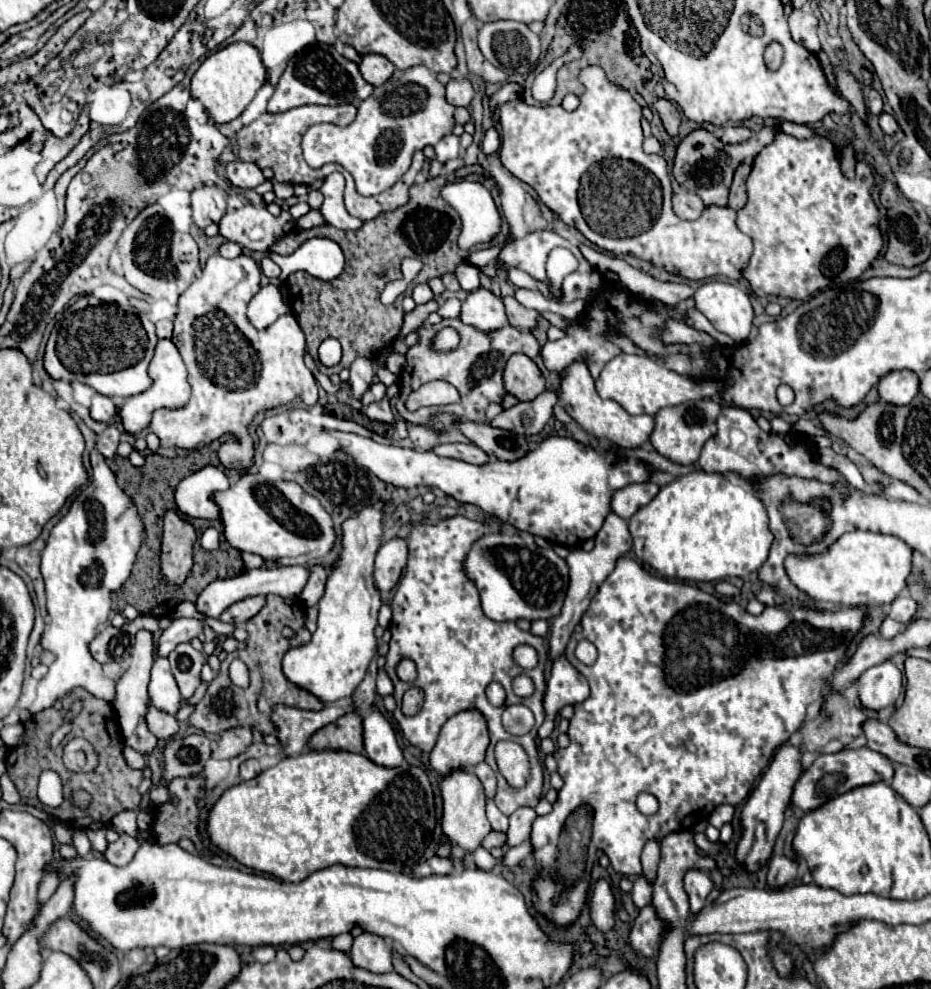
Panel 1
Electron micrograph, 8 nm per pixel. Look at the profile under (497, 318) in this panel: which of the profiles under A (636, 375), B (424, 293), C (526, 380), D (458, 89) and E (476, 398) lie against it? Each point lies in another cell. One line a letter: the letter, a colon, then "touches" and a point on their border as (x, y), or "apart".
A: apart
B: apart
C: apart
D: apart
E: touches (480, 330)

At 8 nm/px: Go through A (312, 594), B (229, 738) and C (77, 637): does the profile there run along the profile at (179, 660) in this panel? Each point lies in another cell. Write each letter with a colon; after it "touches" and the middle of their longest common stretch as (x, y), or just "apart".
A: apart
B: apart
C: apart

